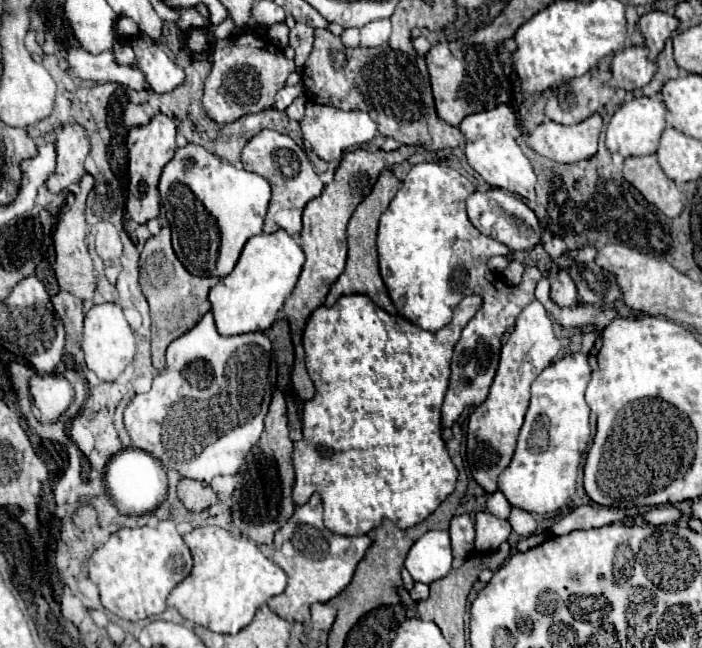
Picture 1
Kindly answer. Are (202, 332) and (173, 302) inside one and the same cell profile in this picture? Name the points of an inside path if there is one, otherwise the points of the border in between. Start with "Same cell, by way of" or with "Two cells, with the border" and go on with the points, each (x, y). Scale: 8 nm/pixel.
Two cells, with the border (159, 371), (166, 367), (165, 353), (170, 342), (191, 330), (202, 319), (204, 314), (211, 311)

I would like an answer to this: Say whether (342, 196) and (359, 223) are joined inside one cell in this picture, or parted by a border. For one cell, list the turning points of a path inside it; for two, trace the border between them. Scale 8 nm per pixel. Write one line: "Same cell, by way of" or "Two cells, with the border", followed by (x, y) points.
Two cells, with the border (348, 225), (354, 210), (370, 194), (374, 184), (378, 181), (378, 176), (385, 169), (391, 169)

